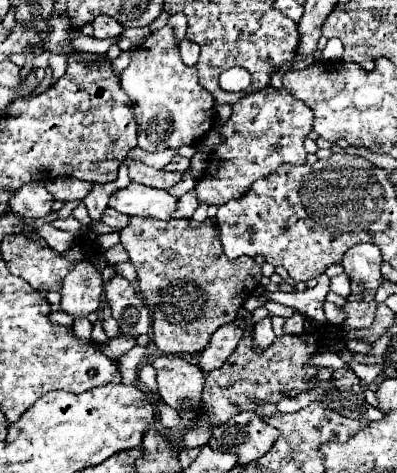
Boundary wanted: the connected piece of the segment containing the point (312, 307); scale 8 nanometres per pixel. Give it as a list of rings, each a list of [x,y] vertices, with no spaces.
[[[321,275],[317,278],[316,287],[308,289],[304,293],[300,293],[300,291],[296,291],[296,293],[262,291],[262,295],[268,301],[274,301],[274,303],[298,309],[300,313],[304,313],[314,323],[326,323],[326,317],[324,317],[324,311],[322,311],[322,303],[324,303],[326,293],[328,293],[328,281],[330,279],[326,275]]]

